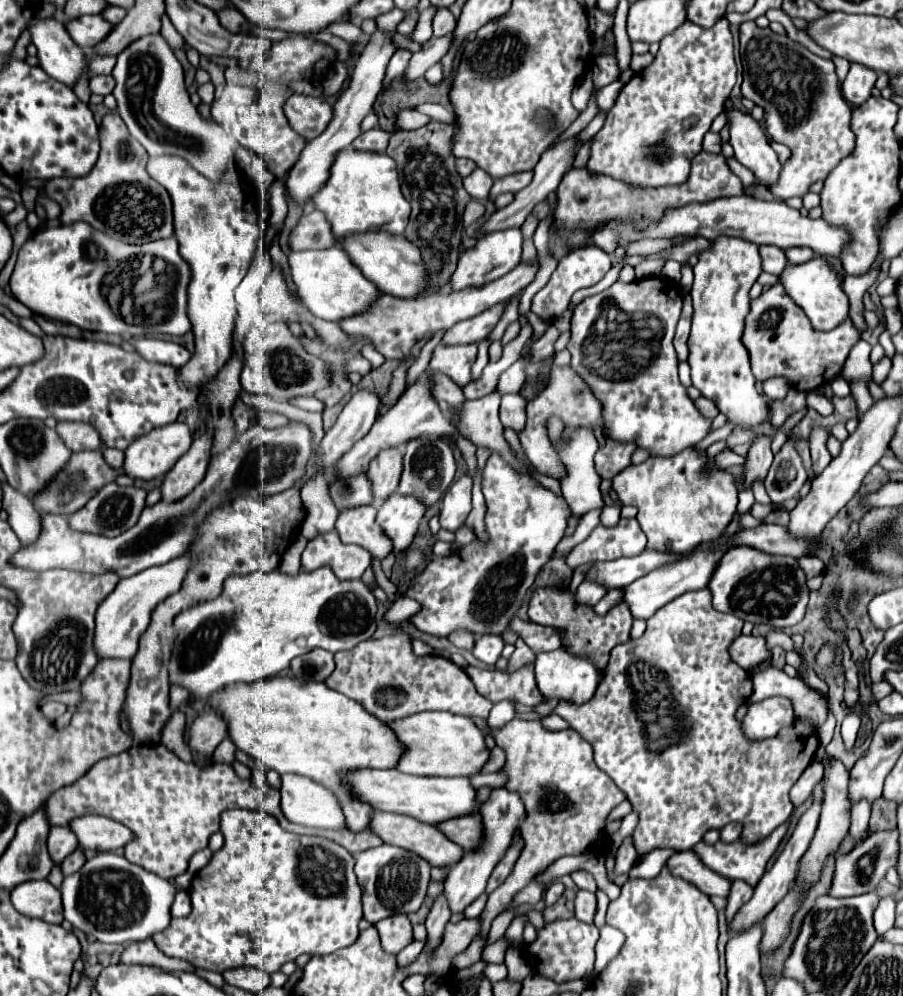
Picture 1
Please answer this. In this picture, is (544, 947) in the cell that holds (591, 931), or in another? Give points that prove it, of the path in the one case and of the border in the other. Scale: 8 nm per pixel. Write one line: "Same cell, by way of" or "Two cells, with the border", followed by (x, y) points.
Same cell, by way of (575, 958)

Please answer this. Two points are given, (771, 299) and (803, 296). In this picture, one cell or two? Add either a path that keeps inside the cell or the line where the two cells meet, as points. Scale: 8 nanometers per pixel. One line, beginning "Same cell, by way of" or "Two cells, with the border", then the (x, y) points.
Two cells, with the border (779, 283), (784, 287), (786, 294), (806, 314), (814, 330), (828, 331), (837, 329), (849, 317)

